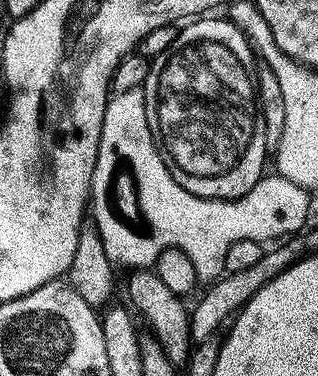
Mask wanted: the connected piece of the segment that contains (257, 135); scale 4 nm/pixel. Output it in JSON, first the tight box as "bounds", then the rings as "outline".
{"bounds":[144,17,267,201],"outline":[[[218,17],[199,18],[197,21],[191,22],[179,30],[176,41],[173,41],[171,47],[162,56],[156,56],[152,59],[150,76],[144,90],[146,92],[146,108],[148,109],[148,125],[152,129],[154,144],[164,161],[164,165],[168,169],[168,173],[172,173],[174,180],[184,189],[188,189],[188,193],[192,193],[196,197],[233,201],[235,199],[242,199],[248,193],[252,193],[254,186],[267,174],[266,122],[263,121],[260,114],[260,104],[258,101],[256,66],[254,67],[254,59],[256,60],[255,48],[251,44],[247,32],[237,22],[234,24],[229,23],[226,19],[214,18]]]}

